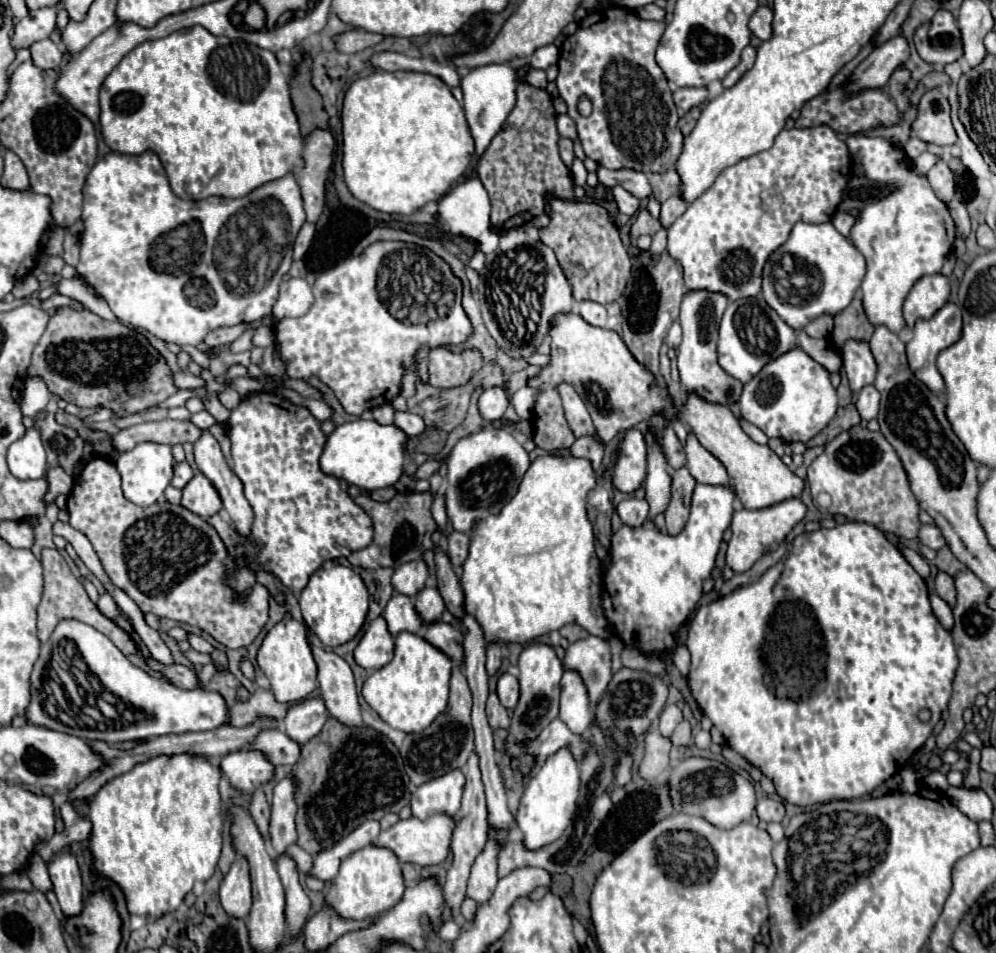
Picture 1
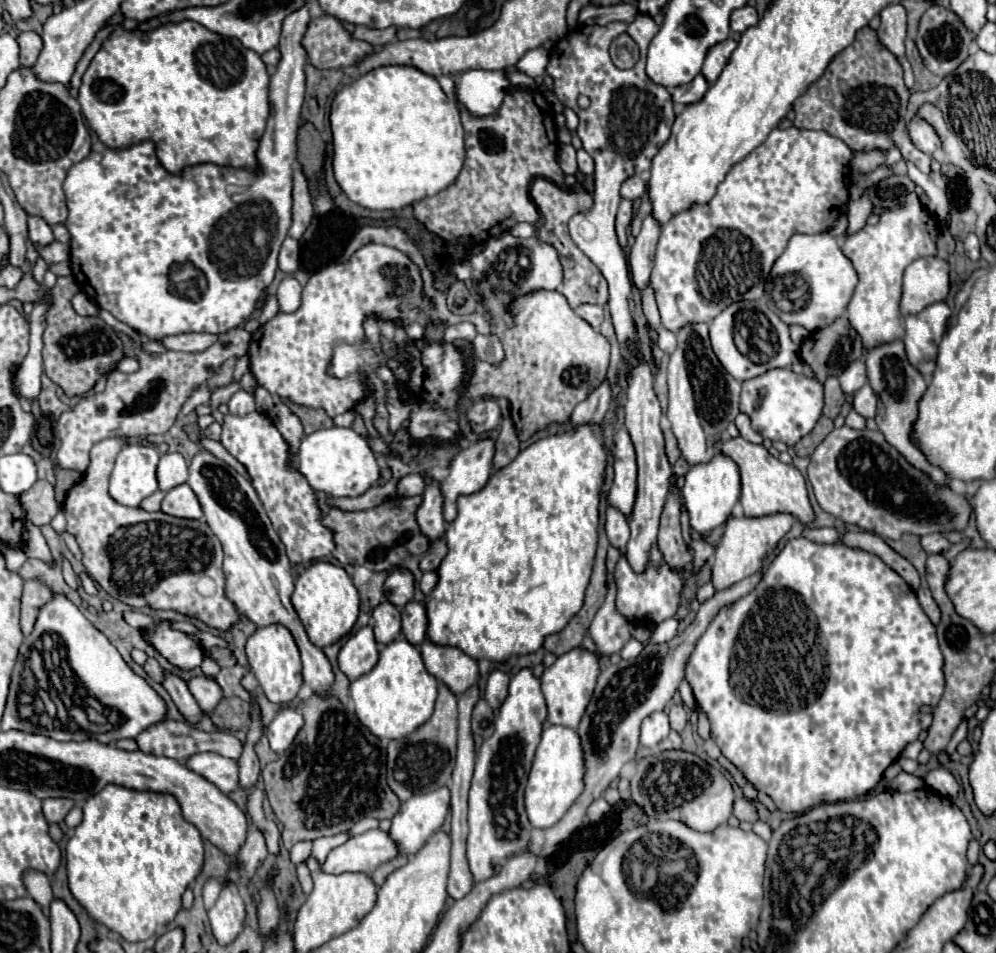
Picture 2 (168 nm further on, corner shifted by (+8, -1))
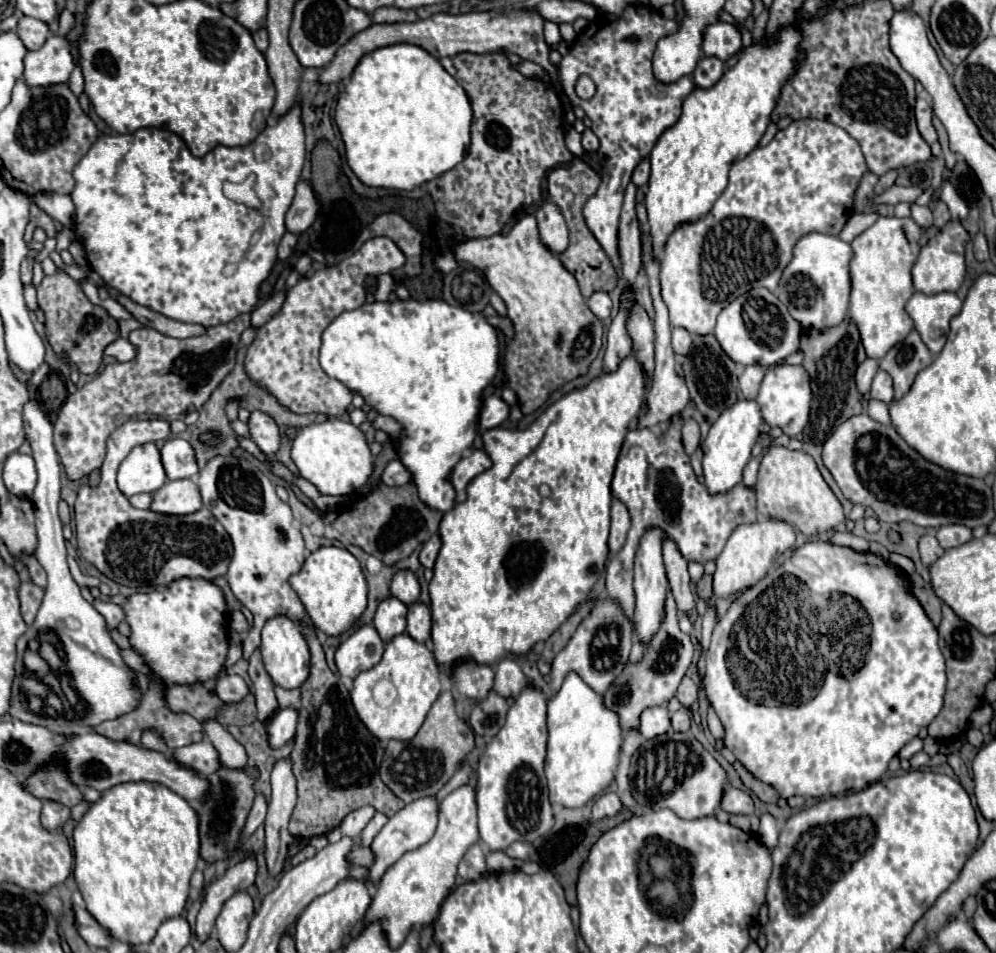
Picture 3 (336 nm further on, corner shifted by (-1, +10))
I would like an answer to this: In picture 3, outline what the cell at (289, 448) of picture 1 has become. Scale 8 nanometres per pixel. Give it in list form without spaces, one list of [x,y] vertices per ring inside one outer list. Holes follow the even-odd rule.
[[[251,411],[249,417],[249,433],[251,441],[265,453],[265,455],[275,455],[281,445],[281,431],[275,419],[263,411]]]

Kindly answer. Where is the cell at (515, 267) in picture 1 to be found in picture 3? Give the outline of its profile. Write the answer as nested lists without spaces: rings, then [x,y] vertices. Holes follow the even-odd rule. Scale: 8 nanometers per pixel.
[[[545,203],[535,213],[535,217],[539,225],[539,239],[543,241],[543,245],[547,245],[547,249],[551,249],[551,253],[555,255],[563,253],[563,249],[567,249],[569,245],[569,233],[559,209],[553,203]]]

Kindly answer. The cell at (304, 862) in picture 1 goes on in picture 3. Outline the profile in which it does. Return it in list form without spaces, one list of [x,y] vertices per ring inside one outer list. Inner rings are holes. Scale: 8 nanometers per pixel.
[[[207,719],[203,721],[203,729],[205,729],[205,739],[213,743],[213,747],[219,751],[221,763],[229,769],[247,769],[247,753],[245,747],[235,741],[235,737],[215,719]]]

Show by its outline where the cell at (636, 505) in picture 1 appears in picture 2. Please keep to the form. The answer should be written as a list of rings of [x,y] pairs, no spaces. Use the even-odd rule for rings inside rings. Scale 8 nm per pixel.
[[[612,506],[606,508],[606,536],[608,536],[608,540],[610,540],[610,544],[614,548],[624,552],[628,536],[630,536],[628,520],[626,520],[626,516],[622,512],[618,512]]]

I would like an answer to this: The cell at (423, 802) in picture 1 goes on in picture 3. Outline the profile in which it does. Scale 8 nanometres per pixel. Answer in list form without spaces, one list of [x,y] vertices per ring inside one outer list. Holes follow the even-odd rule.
[[[435,795],[415,799],[415,801],[407,803],[399,813],[395,813],[387,821],[387,825],[377,833],[377,837],[371,843],[371,849],[375,853],[375,863],[373,863],[371,871],[369,871],[371,881],[379,881],[381,875],[385,873],[385,869],[389,865],[393,865],[403,853],[413,851],[413,849],[419,849],[421,845],[425,845],[433,837],[435,827],[437,827],[437,821],[439,821],[439,799]]]

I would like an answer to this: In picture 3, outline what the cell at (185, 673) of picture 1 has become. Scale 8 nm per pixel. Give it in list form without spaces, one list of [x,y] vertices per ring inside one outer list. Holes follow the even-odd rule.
[[[221,675],[215,683],[215,693],[223,703],[237,703],[247,695],[247,685],[239,675]]]

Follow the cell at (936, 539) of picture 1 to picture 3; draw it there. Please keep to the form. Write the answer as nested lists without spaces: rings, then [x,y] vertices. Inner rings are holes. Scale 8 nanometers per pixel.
[[[943,525],[937,529],[937,541],[943,549],[959,547],[971,539],[971,529],[965,525]]]

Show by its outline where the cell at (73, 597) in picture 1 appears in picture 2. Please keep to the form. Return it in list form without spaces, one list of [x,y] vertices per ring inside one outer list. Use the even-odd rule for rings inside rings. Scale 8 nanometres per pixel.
[[[28,580],[24,582],[24,590],[22,590],[22,612],[20,612],[20,626],[24,636],[28,636],[32,632],[34,620],[38,618],[38,608],[42,604],[46,604],[46,600],[50,600],[52,590],[42,586],[38,580]]]

